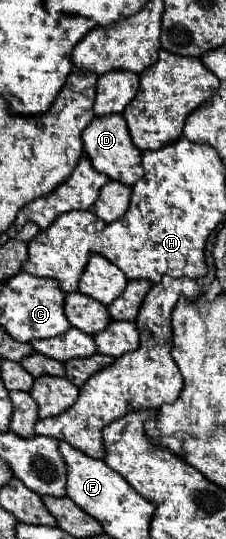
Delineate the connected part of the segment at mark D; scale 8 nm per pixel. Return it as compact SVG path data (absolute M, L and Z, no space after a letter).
M107 115L101 119L93 119L93 123L83 131L83 151L95 171L123 185L133 187L145 175L145 169L141 167L141 151L131 143L123 115Z

